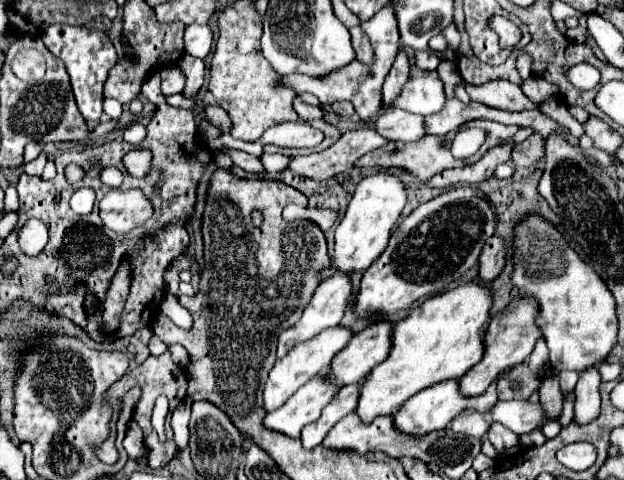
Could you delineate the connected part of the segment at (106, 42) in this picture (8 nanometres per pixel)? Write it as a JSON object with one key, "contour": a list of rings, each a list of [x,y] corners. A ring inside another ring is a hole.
{"contour":[[[55,23],[43,33],[43,43],[45,47],[57,55],[59,59],[65,61],[69,77],[71,77],[71,87],[79,105],[81,115],[85,121],[99,121],[103,109],[103,83],[107,79],[109,69],[117,63],[117,51],[109,39],[107,33],[97,31],[97,29],[87,29],[87,27],[73,27],[67,23]]]}

